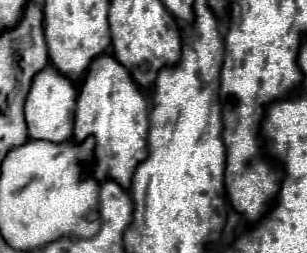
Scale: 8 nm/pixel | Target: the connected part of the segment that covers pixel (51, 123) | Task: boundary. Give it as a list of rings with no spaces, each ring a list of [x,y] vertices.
[[[55,68],[41,70],[31,84],[31,92],[25,102],[25,122],[29,128],[31,140],[49,140],[49,142],[67,142],[73,138],[73,118],[75,118],[75,94],[79,90],[73,82],[61,76]]]

